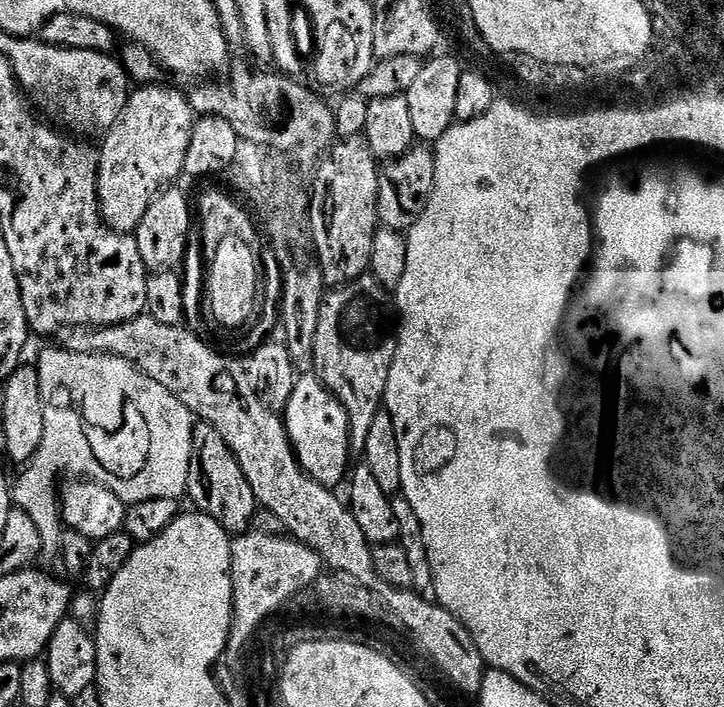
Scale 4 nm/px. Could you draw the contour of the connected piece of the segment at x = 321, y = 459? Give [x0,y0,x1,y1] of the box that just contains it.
[282,374,352,490]

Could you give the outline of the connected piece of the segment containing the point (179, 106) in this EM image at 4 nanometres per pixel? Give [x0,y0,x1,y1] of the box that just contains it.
[98,86,194,234]

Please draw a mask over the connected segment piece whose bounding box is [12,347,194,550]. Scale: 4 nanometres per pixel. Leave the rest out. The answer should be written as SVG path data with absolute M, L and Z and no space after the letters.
M60 348L46 349L40 361L35 361L34 367L42 386L46 430L42 433L42 446L38 446L36 456L23 469L25 472L15 477L12 490L15 507L34 518L34 526L38 526L48 550L60 547L61 493L58 488L56 492L56 479L63 472L69 472L72 478L95 480L97 484L114 490L114 494L118 494L127 505L146 502L150 498L175 500L187 493L190 462L194 455L192 412L174 398L166 386L158 386L154 378L142 374L133 364L117 356L87 356Z

